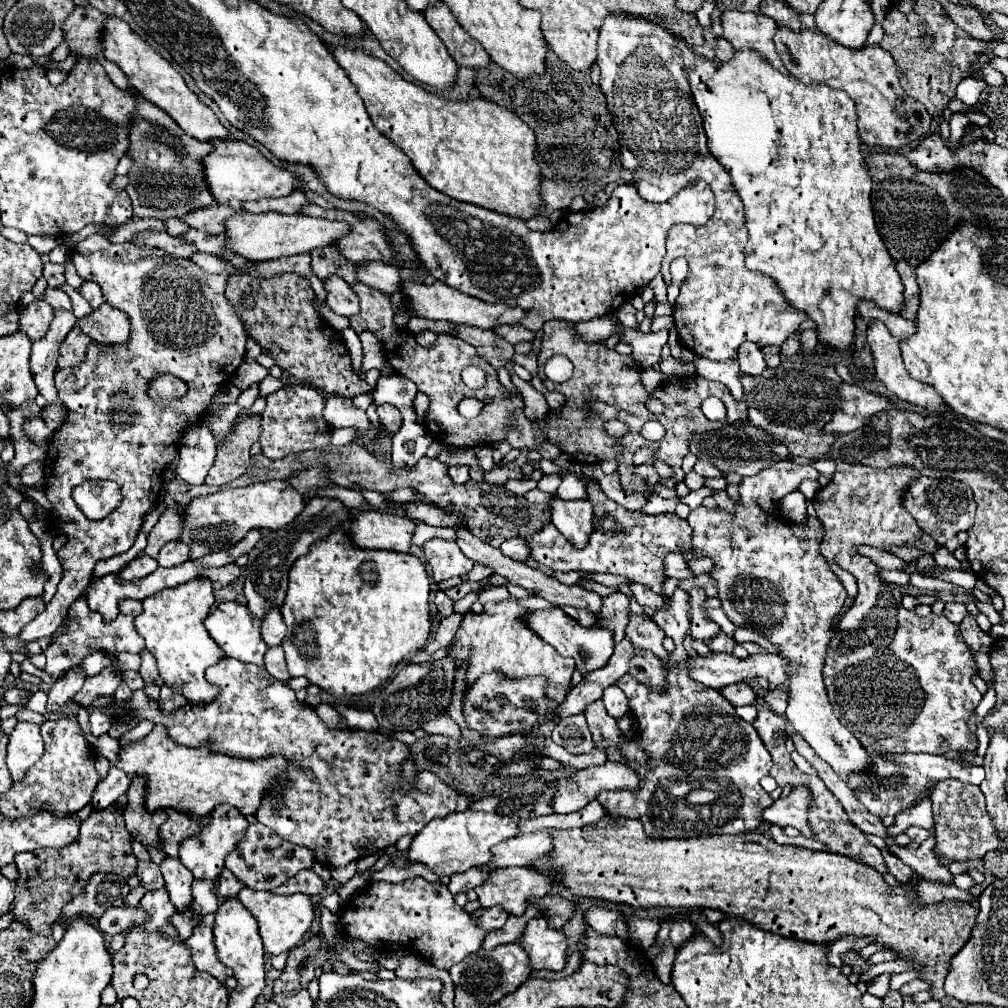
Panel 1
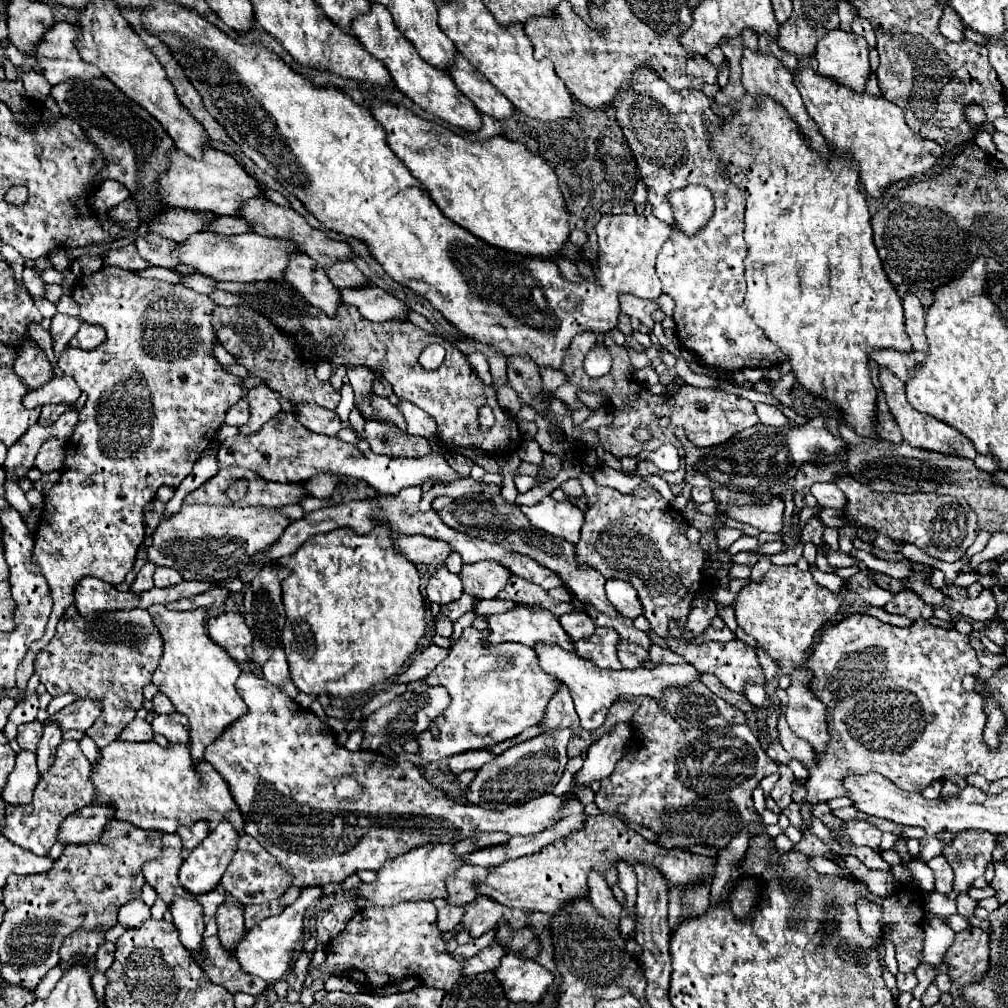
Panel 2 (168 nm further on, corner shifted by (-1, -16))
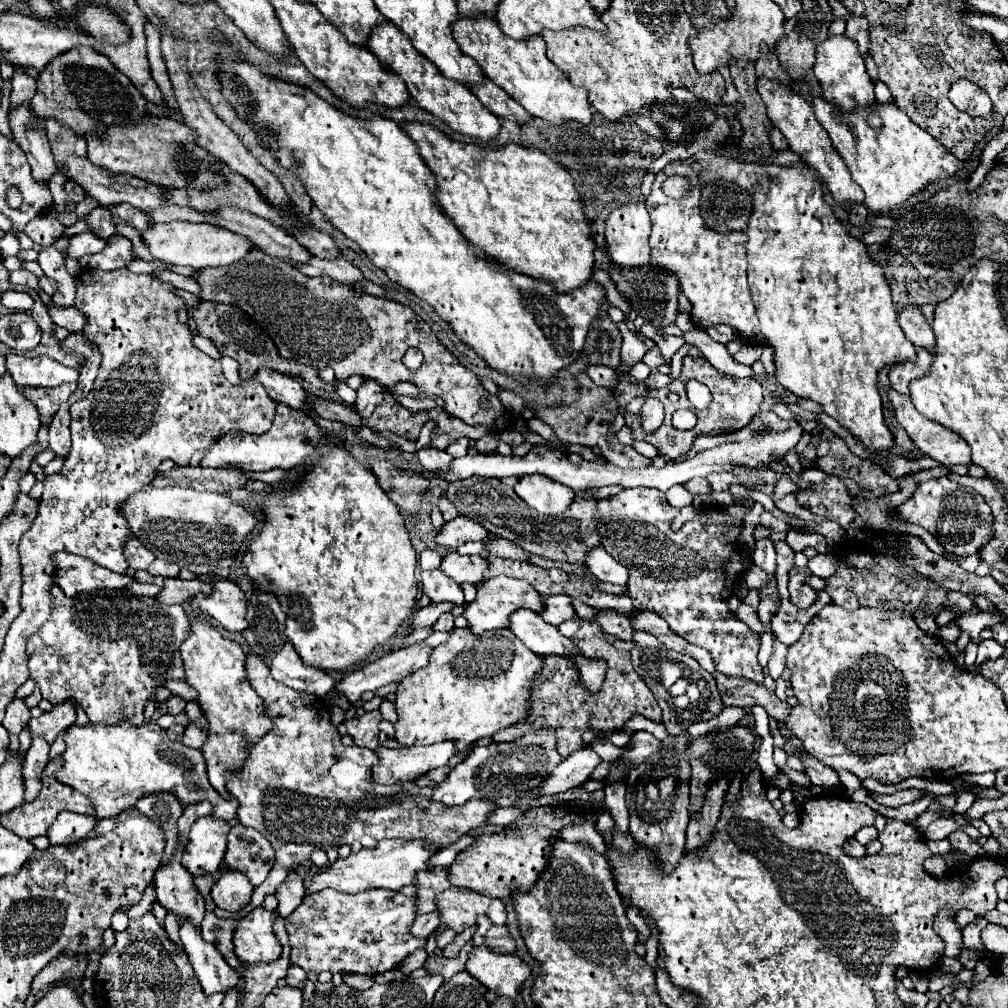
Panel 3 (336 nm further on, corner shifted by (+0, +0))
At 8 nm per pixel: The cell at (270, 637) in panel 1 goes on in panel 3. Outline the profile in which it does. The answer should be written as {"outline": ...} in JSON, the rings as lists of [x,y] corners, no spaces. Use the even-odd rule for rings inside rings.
{"outline":[[[288,642],[272,660],[270,664],[272,676],[276,682],[282,682],[294,690],[310,692],[314,696],[326,696],[334,688],[334,678],[326,672],[320,672],[320,668],[308,668],[300,660],[298,652]]]}

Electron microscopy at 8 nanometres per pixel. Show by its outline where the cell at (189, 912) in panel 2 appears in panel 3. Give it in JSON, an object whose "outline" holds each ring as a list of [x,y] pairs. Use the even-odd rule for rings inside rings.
{"outline":[[[184,922],[180,924],[180,938],[184,942],[184,950],[196,972],[196,978],[200,980],[204,994],[210,996],[216,992],[228,992],[236,988],[240,976],[236,974],[234,968],[226,964],[222,954],[212,944],[202,940],[200,930]]]}

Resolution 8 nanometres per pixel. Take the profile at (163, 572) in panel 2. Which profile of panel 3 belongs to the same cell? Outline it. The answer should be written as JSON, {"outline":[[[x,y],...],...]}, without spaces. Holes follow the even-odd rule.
{"outline":[[[154,560],[148,568],[148,574],[152,576],[178,576],[180,568],[176,564],[170,564],[170,562],[164,562],[164,560]]]}

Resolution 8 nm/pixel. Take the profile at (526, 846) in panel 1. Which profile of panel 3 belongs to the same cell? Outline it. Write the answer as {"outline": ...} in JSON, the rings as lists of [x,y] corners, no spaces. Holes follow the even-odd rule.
{"outline":[[[434,868],[416,874],[416,914],[428,914],[436,910],[436,896],[450,888],[448,868]]]}

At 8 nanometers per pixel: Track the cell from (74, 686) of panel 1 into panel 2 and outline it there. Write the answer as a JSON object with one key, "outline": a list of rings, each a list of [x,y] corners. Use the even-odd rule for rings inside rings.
{"outline":[[[47,722],[43,728],[43,736],[39,740],[39,746],[37,746],[37,766],[39,766],[41,774],[53,764],[55,748],[61,742],[61,738],[63,738],[61,728],[57,728],[57,724],[53,724],[53,722]]]}

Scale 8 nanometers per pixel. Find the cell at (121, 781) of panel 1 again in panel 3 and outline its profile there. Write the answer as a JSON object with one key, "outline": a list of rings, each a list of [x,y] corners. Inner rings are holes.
{"outline":[[[60,812],[60,816],[48,828],[46,836],[48,836],[50,844],[68,846],[68,844],[74,844],[76,840],[82,840],[84,836],[88,836],[94,826],[96,826],[94,818],[80,816],[74,812]]]}

